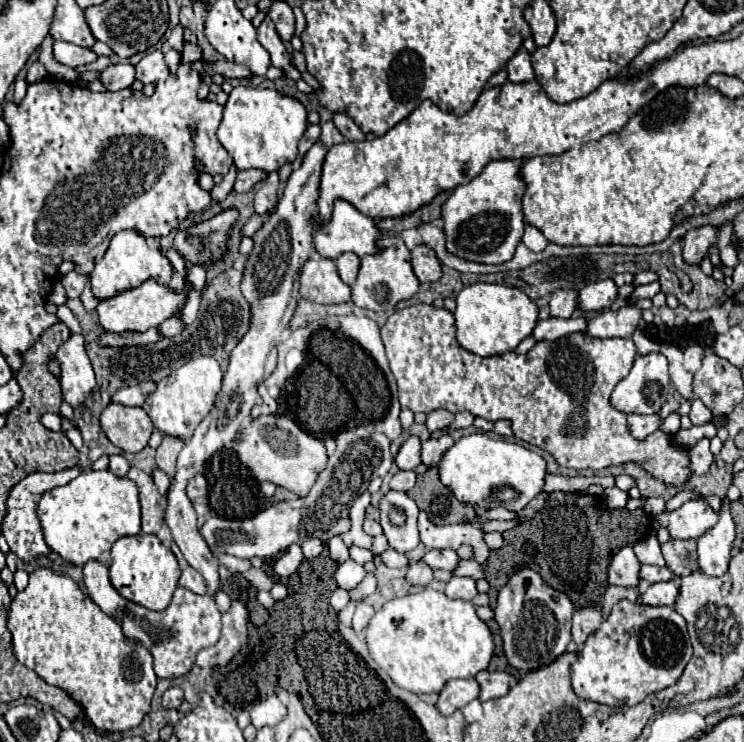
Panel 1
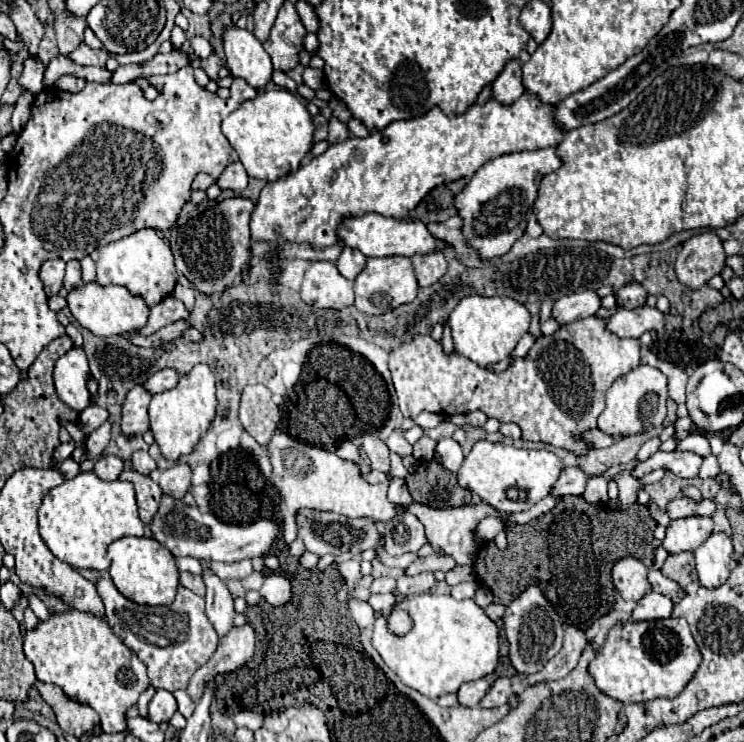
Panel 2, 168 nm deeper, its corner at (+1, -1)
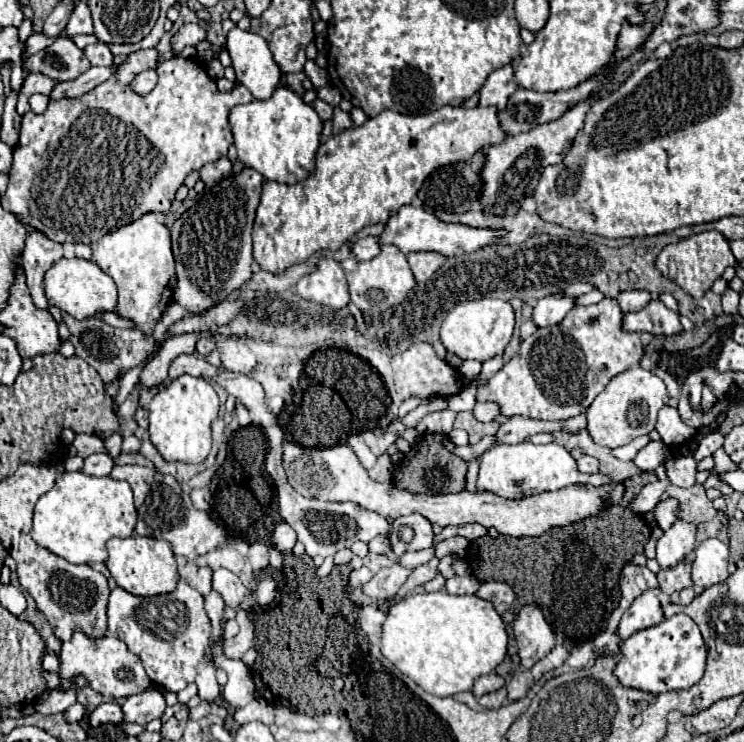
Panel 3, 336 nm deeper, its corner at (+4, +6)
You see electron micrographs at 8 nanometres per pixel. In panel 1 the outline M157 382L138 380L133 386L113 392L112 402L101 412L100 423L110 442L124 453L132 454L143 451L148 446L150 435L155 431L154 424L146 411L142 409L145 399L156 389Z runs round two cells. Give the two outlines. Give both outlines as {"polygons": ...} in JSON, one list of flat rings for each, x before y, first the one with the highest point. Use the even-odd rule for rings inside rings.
{"polygons":[[[138,380,133,386,113,392,112,402,124,406,136,407,143,405,145,399,156,389,157,382]],[[111,402,101,412,100,423,110,442,128,454,143,451,155,431,142,406,130,407]]]}

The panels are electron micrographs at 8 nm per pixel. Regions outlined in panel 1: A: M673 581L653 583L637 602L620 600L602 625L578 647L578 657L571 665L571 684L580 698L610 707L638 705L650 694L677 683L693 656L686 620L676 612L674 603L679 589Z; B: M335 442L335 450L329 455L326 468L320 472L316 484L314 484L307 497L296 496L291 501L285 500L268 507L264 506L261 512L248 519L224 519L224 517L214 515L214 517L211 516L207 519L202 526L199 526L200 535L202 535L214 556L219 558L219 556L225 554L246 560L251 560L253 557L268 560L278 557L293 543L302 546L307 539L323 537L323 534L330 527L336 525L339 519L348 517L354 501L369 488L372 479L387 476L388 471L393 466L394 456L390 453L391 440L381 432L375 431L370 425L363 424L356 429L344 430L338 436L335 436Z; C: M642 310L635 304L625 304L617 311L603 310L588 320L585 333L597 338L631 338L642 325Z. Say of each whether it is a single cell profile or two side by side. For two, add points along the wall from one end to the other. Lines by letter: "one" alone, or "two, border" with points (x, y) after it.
A: two, border (638, 600), (641, 604), (649, 606), (672, 606)
B: one
C: one

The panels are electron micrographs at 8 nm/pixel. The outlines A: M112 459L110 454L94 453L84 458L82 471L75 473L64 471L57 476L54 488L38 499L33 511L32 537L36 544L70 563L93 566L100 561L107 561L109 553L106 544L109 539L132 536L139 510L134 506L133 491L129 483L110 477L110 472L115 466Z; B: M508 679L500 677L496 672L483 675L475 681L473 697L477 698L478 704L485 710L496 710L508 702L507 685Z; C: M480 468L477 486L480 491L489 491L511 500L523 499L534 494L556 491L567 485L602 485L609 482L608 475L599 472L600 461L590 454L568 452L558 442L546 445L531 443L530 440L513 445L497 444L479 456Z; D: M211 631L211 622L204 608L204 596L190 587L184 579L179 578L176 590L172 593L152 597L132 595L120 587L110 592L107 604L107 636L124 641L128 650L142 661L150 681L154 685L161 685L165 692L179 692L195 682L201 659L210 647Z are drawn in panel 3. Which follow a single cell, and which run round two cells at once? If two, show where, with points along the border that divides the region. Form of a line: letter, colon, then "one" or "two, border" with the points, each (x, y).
A: two, border (81, 471), (91, 475), (109, 476)
B: two, border (504, 688), (500, 687), (477, 698)
C: two, border (575, 455), (576, 465), (579, 470), (586, 473), (599, 472)
D: one

